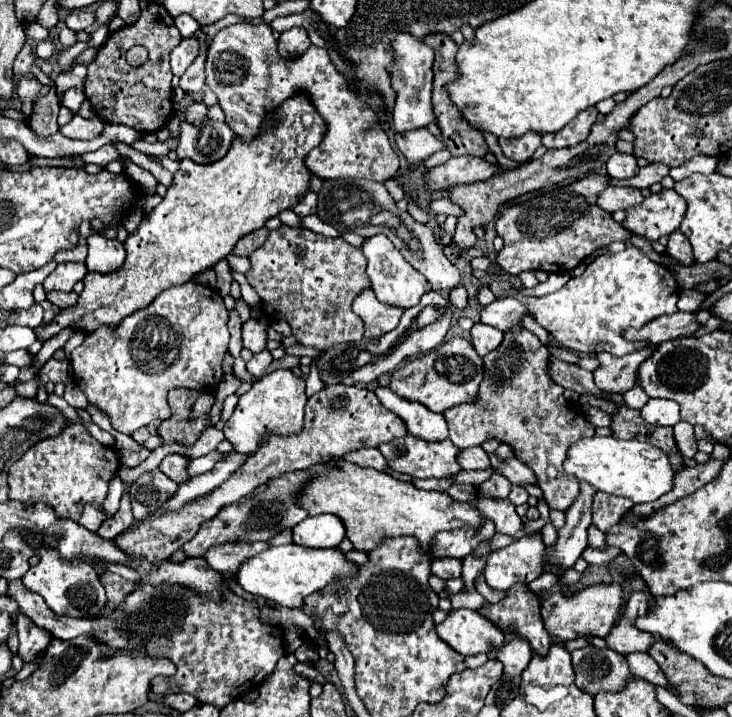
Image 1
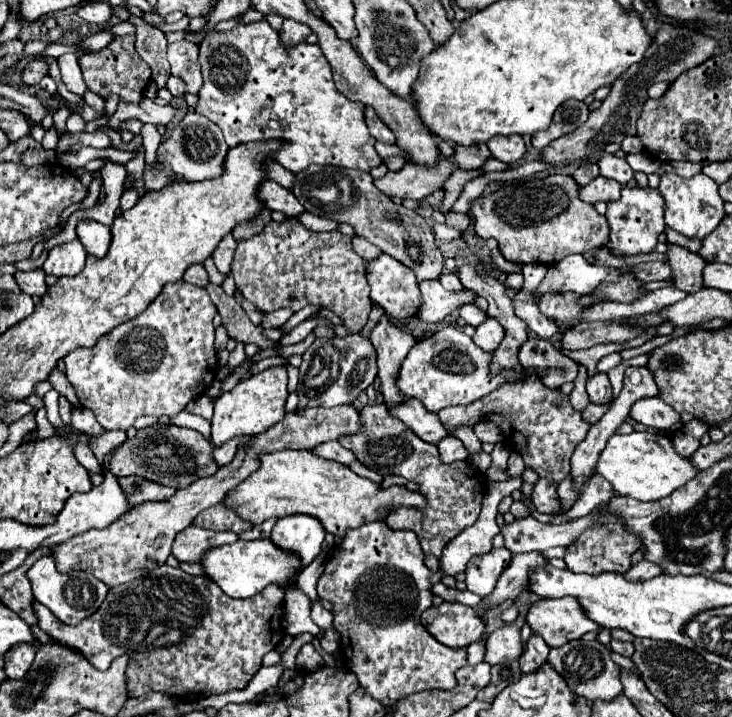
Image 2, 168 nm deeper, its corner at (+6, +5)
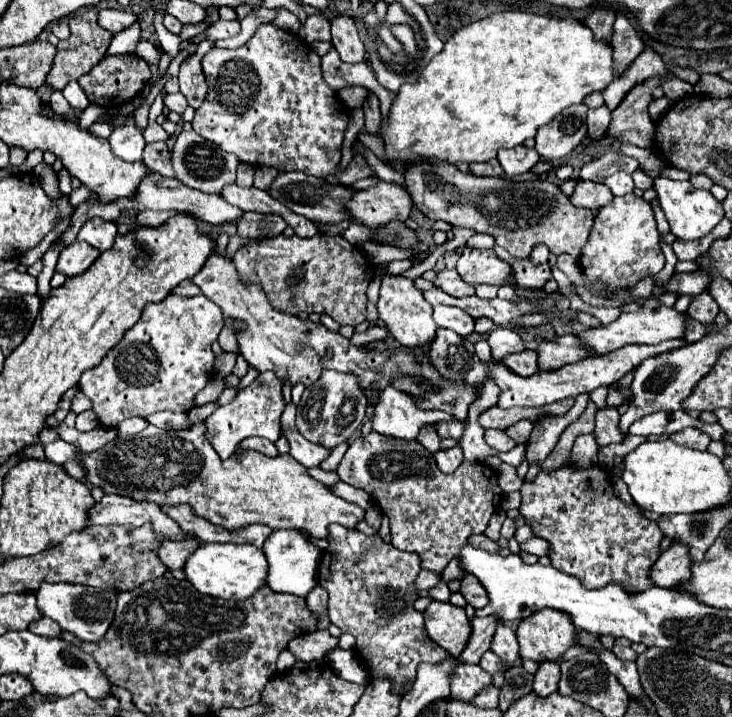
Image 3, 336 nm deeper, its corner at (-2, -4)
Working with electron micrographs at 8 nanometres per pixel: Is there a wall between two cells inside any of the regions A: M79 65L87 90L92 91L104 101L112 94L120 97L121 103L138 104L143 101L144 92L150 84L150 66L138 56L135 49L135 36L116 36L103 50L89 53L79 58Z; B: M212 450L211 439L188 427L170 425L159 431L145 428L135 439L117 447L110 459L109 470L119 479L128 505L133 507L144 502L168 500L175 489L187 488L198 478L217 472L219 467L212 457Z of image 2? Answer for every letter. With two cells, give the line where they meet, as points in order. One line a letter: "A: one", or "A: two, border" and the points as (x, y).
A: one
B: two, border (119, 479), (124, 475), (139, 475), (174, 489)

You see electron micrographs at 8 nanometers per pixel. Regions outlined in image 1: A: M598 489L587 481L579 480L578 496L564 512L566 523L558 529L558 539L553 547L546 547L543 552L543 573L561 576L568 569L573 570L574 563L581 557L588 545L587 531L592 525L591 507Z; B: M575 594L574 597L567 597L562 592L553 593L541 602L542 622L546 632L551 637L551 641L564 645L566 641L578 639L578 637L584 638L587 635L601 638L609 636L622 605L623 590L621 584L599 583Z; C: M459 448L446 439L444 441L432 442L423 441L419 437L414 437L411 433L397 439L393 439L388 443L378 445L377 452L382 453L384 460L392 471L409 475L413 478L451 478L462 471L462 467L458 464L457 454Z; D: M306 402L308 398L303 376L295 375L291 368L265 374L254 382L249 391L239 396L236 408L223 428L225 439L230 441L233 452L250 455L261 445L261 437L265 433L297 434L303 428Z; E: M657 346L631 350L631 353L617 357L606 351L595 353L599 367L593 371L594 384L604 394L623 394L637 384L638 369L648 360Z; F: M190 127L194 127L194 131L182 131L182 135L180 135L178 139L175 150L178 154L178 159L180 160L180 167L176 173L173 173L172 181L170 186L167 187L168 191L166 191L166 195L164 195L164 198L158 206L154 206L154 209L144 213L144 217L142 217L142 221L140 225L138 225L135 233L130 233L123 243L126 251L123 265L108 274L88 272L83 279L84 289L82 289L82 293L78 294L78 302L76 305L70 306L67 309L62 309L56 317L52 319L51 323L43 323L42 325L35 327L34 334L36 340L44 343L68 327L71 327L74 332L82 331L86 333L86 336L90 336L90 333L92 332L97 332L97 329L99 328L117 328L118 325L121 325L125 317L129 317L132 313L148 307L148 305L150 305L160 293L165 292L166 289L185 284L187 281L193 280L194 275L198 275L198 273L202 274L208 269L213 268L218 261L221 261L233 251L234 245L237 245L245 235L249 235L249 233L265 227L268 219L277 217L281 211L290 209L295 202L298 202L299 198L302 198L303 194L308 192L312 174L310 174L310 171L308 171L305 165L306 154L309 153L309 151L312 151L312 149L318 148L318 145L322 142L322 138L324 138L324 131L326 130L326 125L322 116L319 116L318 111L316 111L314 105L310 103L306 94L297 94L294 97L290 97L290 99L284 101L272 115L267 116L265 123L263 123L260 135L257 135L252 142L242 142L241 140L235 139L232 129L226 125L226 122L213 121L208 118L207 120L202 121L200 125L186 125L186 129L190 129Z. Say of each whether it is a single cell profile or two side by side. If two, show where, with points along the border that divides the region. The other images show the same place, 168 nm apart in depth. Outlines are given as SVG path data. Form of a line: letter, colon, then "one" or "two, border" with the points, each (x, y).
A: one
B: one
C: one
D: one
E: one
F: two, border (235, 139), (225, 154), (212, 163), (200, 164), (191, 159), (180, 161)

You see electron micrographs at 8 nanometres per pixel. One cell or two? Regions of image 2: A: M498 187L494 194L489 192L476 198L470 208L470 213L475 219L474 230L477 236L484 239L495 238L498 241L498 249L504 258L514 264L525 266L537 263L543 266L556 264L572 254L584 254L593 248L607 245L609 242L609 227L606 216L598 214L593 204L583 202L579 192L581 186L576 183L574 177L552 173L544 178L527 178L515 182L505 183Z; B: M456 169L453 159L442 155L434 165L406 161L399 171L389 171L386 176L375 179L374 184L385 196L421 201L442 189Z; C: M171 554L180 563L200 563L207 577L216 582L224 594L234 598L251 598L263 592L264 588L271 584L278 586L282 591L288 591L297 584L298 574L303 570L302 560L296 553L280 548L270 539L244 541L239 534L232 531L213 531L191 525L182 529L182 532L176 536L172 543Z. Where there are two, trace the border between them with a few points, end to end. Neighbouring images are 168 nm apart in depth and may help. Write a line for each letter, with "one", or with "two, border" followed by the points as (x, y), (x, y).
A: one
B: one
C: two, border (240, 537), (231, 543), (213, 547), (199, 560), (200, 562)

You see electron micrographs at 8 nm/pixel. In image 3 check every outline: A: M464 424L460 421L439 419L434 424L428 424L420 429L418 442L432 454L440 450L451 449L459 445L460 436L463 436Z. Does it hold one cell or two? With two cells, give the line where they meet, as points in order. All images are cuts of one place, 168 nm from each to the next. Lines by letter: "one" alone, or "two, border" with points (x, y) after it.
A: two, border (433, 424), (432, 428), (438, 435), (458, 440)

